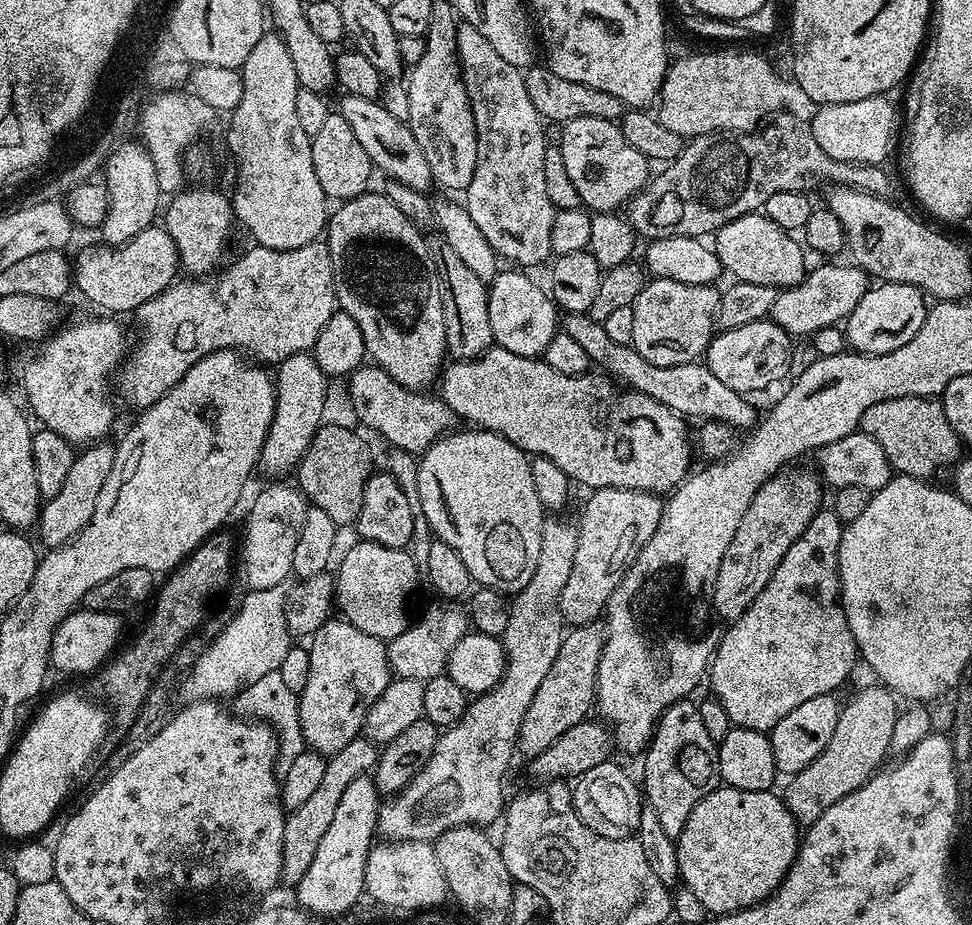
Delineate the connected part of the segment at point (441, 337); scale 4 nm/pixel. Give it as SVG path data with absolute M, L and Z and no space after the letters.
M369 190L355 196L352 200L343 201L339 205L340 208L336 213L334 211L327 217L326 243L328 253L330 254L330 262L334 270L334 286L336 287L336 303L339 311L350 314L350 318L354 318L354 322L358 322L358 328L362 330L364 338L364 351L370 357L371 363L375 367L386 370L386 374L390 374L390 378L394 378L394 382L398 382L402 386L406 386L415 392L424 392L425 390L437 383L442 375L442 369L446 364L448 356L448 343L446 342L446 314L442 310L442 290L438 286L438 274L436 273L436 264L432 261L432 250L429 241L424 241L424 236L417 225L410 222L410 218L406 218L406 214L402 214L402 210L398 210L398 206L394 206L394 202L381 194L379 191Z

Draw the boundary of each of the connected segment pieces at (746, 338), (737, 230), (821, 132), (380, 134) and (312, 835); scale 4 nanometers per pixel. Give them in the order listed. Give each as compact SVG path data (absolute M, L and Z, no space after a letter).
M771 318L750 322L734 330L717 331L708 344L706 363L708 369L718 378L718 382L730 386L730 390L753 394L764 392L771 384L776 384L792 371L793 337Z
M751 212L719 228L714 234L714 247L720 259L720 267L727 275L729 272L736 280L783 290L798 286L806 275L805 249L798 240L796 245L796 240L793 233L782 231L778 225L770 222L768 216Z
M887 95L871 96L858 102L819 105L816 116L810 121L818 146L835 160L883 165L896 136L896 108L888 99Z
M347 94L341 95L339 98L341 99L340 105L338 105L340 116L346 118L346 122L350 122L362 150L366 150L366 154L370 154L373 169L380 171L381 168L388 180L396 180L410 190L427 193L428 187L433 187L434 184L430 165L426 162L426 157L422 154L422 149L415 141L414 134L407 123L391 116L380 105L379 100L358 98Z
M363 738L352 740L342 750L327 757L328 765L322 773L318 787L312 791L312 795L298 810L288 812L284 817L284 829L282 830L282 870L280 875L283 883L294 886L306 874L310 862L314 862L314 853L318 851L318 842L322 842L322 834L326 834L330 822L334 819L338 801L342 799L342 793L346 786L354 782L354 778L371 773L377 764L378 748L370 741Z

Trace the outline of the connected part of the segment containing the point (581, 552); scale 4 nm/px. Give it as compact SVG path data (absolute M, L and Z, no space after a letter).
M597 488L584 504L584 513L578 521L577 549L574 550L573 566L566 586L562 586L560 595L560 616L565 625L579 626L591 624L601 619L605 611L610 594L614 594L616 587L622 582L626 570L636 561L642 546L654 538L654 530L660 521L662 504L653 493L635 492L629 488Z

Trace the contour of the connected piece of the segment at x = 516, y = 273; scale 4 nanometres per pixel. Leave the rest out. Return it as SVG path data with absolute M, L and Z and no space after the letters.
M506 268L498 272L495 279L490 282L488 292L488 307L490 315L490 328L493 343L512 354L532 359L541 357L546 346L549 345L558 331L558 309L551 295L544 291L528 276L525 271Z

